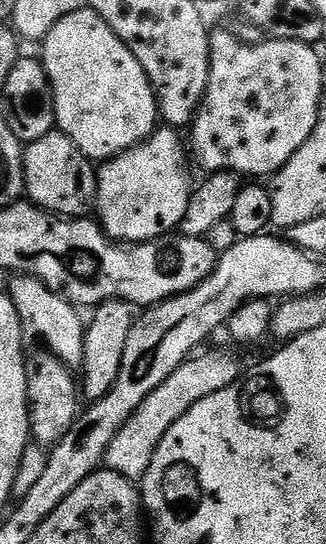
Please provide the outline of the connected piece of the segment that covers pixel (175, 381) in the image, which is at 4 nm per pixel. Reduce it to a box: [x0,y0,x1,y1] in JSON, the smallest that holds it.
[104,354,243,483]

